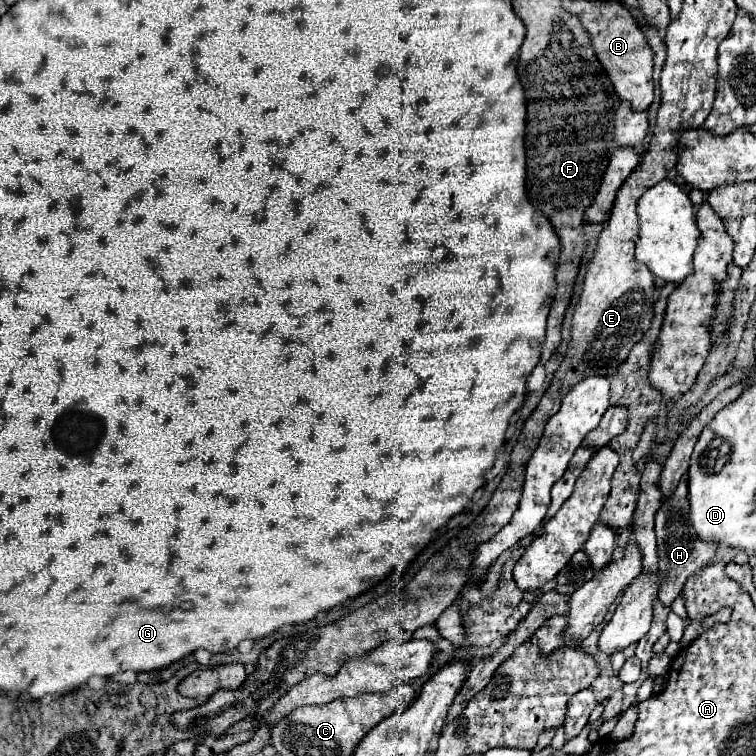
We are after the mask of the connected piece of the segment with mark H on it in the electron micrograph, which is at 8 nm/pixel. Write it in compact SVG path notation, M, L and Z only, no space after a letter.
M683 477L681 485L673 491L673 497L669 497L669 501L665 501L665 505L661 505L655 515L659 577L661 577L659 599L665 605L671 605L679 597L687 577L691 577L693 573L701 571L703 567L707 567L711 563L711 559L715 557L715 549L717 549L717 545L709 545L709 543L703 543L701 539L697 539L697 535L693 533L693 527L689 525L687 509L689 509L689 503L687 503L687 489L685 489L685 477Z

